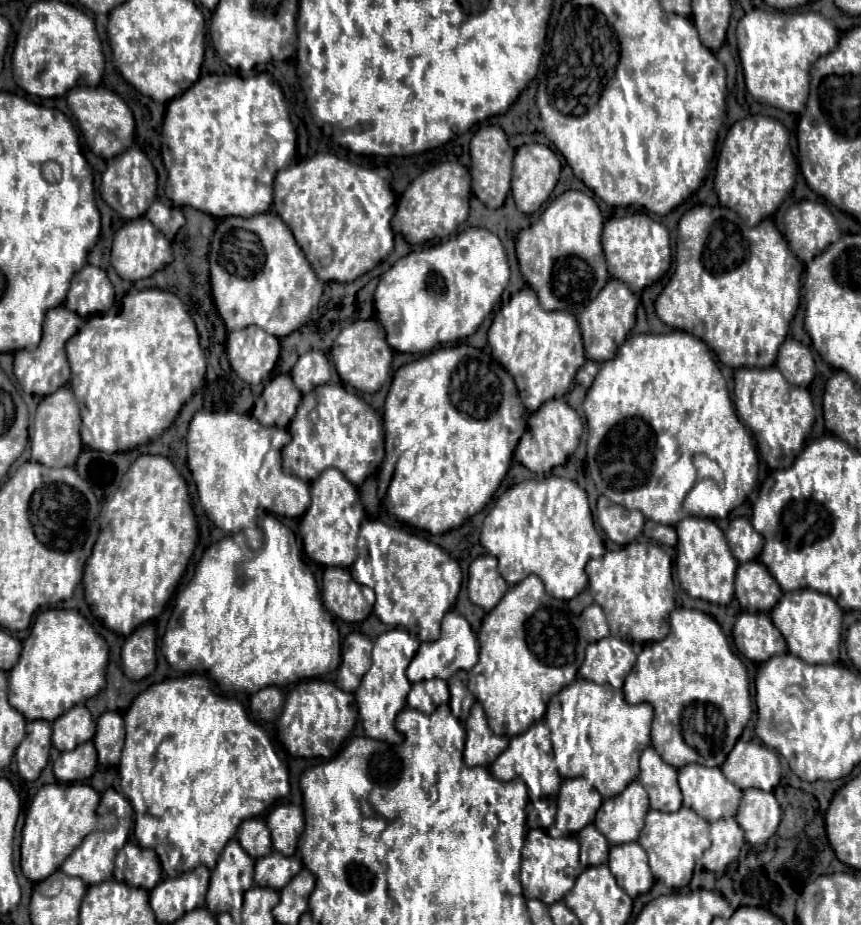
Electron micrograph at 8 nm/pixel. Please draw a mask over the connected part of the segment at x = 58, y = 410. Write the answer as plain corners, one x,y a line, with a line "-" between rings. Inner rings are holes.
68,386
56,390
54,394
46,396
38,404
36,418
34,418
34,432
30,438
30,448
32,448
32,458
44,466
74,466
74,462
82,450
80,410
78,410
74,392

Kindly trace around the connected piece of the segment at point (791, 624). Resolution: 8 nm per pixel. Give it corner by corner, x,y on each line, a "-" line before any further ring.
804,588
798,592
786,592
778,606
770,612
772,622
784,634
788,652
802,658
808,664
834,664
838,662
840,636
842,636
842,608
828,594

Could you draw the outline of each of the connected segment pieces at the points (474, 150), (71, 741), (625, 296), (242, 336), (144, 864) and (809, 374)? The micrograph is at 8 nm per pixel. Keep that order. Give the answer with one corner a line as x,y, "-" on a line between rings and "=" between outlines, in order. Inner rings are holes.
484,126
470,140
470,176
472,176
472,192
486,208
500,208
510,192
510,174
512,174
512,158
514,148
508,144
506,134
500,126
=
74,706
74,710
68,710
52,724
52,742
58,750
74,750
74,746
88,742
94,738
96,724
92,720
92,714
86,706
=
612,278
600,290
600,294
590,302
590,306
586,306
586,310
578,316
588,360
606,362
616,356
616,350
622,346
628,332
636,324
636,306
638,306
638,300
634,298
634,294
628,290
628,286
624,282
620,282
616,278
=
248,326
228,334
228,360
234,372
248,384
260,384
274,368
280,342
258,326
=
128,842
120,850
120,858
122,856
124,860
116,862
116,872
114,872
118,880
126,878
130,886
138,886
146,890
152,890
160,882
162,868
160,868
158,854
154,850
140,848
138,844
=
786,338
778,350
776,368
792,386
808,386
814,378
814,358
808,346
794,338

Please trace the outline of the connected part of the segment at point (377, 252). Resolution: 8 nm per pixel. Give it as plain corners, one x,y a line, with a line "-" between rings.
316,154
276,174
272,209
292,230
296,244
306,254
312,270
324,282
354,282
370,272
394,248
394,232
390,220
396,212
396,196
390,188
391,172
386,167
354,166
334,154

